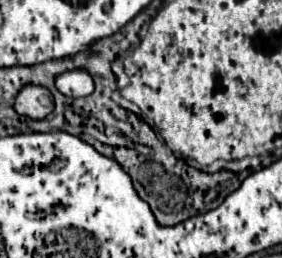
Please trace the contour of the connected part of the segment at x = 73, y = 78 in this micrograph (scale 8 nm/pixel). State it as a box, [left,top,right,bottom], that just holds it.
[56,71,94,97]

